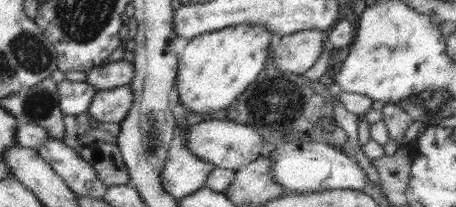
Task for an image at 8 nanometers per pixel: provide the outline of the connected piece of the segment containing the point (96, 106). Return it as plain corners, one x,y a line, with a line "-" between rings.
130,85
100,90
94,96
88,113
97,121
120,123
134,105
135,95

